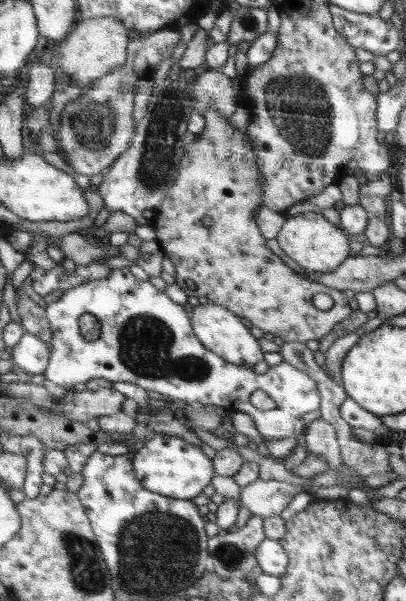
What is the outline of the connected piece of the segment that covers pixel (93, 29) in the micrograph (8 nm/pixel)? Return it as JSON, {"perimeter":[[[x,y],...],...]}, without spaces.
{"perimeter":[[[101,16],[82,20],[75,26],[72,35],[64,40],[57,49],[43,49],[43,57],[48,64],[54,66],[56,74],[71,74],[78,82],[78,87],[87,89],[91,82],[100,80],[114,70],[123,67],[128,60],[128,43],[130,31],[113,16]]]}

